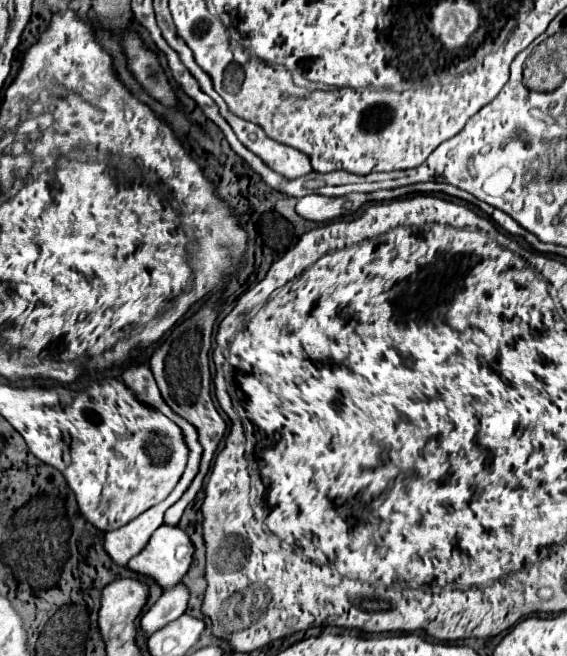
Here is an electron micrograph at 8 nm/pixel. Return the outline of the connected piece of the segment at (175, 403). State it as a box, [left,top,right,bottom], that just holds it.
[150,299,226,525]

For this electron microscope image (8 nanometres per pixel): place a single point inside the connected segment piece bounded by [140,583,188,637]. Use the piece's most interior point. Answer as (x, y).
(172, 604)

